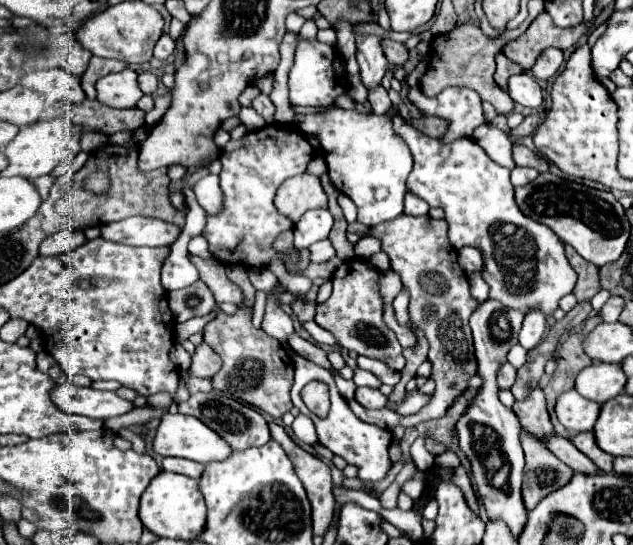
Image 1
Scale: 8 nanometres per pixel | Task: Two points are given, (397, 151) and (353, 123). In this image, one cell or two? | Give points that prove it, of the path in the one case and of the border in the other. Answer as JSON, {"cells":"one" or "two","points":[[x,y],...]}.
{"cells":"one","points":[[375,141]]}

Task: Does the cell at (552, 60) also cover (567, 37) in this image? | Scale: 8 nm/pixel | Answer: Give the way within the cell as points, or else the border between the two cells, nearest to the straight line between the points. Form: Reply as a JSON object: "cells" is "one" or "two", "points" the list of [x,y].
{"cells":"two","points":[[529,71],[529,69],[534,65],[536,58],[538,58],[538,56],[545,49],[548,49],[549,47],[554,47],[563,51]]}

